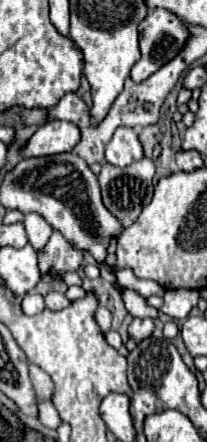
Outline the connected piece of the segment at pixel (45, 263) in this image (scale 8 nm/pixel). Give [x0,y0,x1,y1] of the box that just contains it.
[39,231,83,275]

